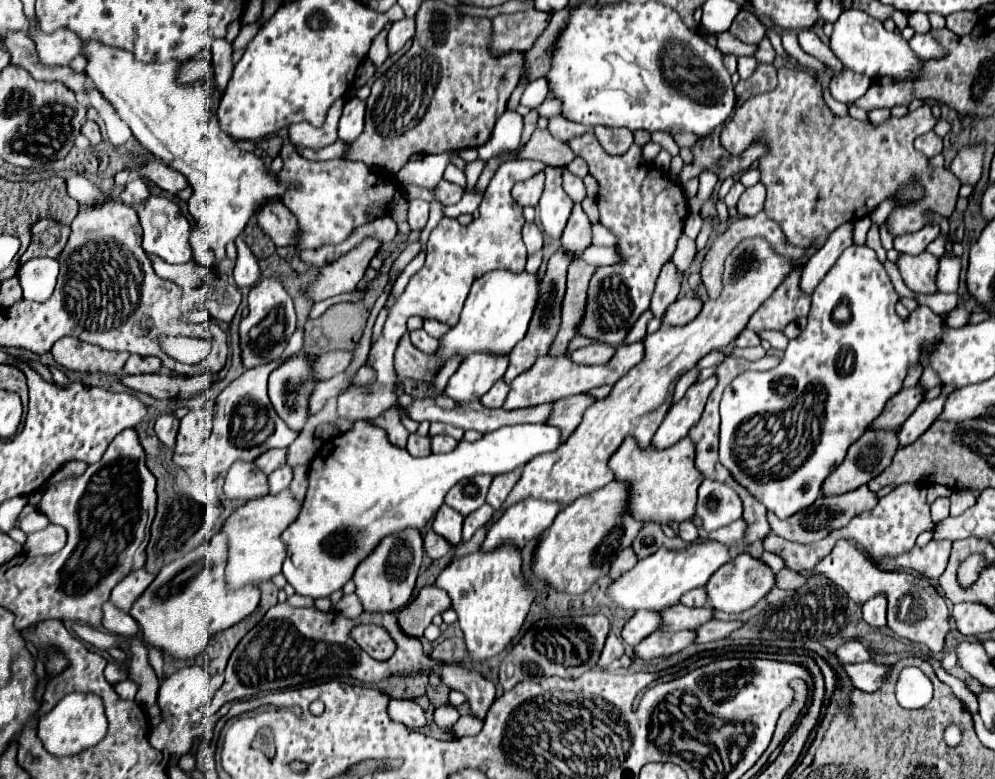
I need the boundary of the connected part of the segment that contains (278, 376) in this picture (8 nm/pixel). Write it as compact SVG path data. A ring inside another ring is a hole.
M307 355L291 357L269 377L269 399L277 415L293 429L301 431L309 419L307 401L313 389L311 359Z

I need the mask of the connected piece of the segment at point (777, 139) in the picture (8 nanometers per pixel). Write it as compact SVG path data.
M779 69L779 85L763 95L749 97L743 105L737 107L735 117L723 127L721 131L721 145L731 153L743 153L751 143L761 141L767 145L769 153L759 159L759 173L761 183L767 189L765 199L765 213L769 219L777 221L787 237L789 243L795 247L811 247L823 245L825 239L843 223L857 221L869 215L879 203L899 195L899 191L907 183L919 183L925 191L921 201L915 203L901 203L897 205L887 217L887 229L893 237L919 231L921 227L929 225L927 213L939 213L941 217L949 219L955 211L957 195L961 183L957 177L947 169L937 169L929 165L929 159L915 151L913 141L915 137L931 131L937 119L931 113L929 105L921 105L915 111L909 111L905 117L889 117L887 121L873 125L869 121L859 121L851 117L837 117L829 111L821 97L821 84L815 73L801 71L801 69Z

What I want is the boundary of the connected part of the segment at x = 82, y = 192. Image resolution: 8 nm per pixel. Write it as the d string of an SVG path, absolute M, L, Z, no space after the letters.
M73 175L67 179L67 193L79 203L79 207L95 207L107 199L107 195L101 193L83 175Z

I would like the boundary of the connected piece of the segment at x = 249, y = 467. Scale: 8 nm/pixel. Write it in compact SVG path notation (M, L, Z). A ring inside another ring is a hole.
M237 461L231 465L225 479L225 495L229 499L257 499L269 493L267 475L255 463Z

